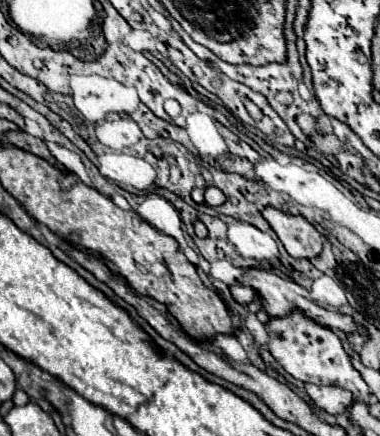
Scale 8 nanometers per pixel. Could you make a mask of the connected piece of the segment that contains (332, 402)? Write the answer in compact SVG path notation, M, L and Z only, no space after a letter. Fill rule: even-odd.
M309 383L307 395L315 403L315 407L331 415L343 413L349 405L353 405L353 395L341 387L319 387L319 385Z

